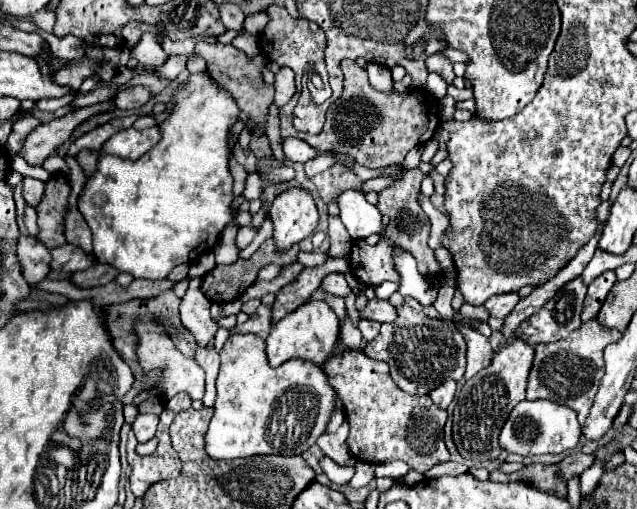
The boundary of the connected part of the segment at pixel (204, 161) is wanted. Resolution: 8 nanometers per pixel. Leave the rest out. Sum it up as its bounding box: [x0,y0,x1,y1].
[78,70,240,280]

